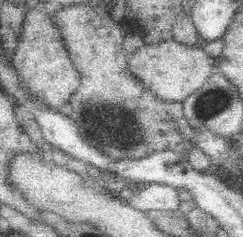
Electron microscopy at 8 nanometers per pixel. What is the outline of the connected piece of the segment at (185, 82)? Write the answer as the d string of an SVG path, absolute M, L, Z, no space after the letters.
M174 40L144 43L127 55L128 68L152 96L152 99L166 102L182 102L194 90L198 90L208 74L217 69L217 61L208 57L200 45L186 45Z

